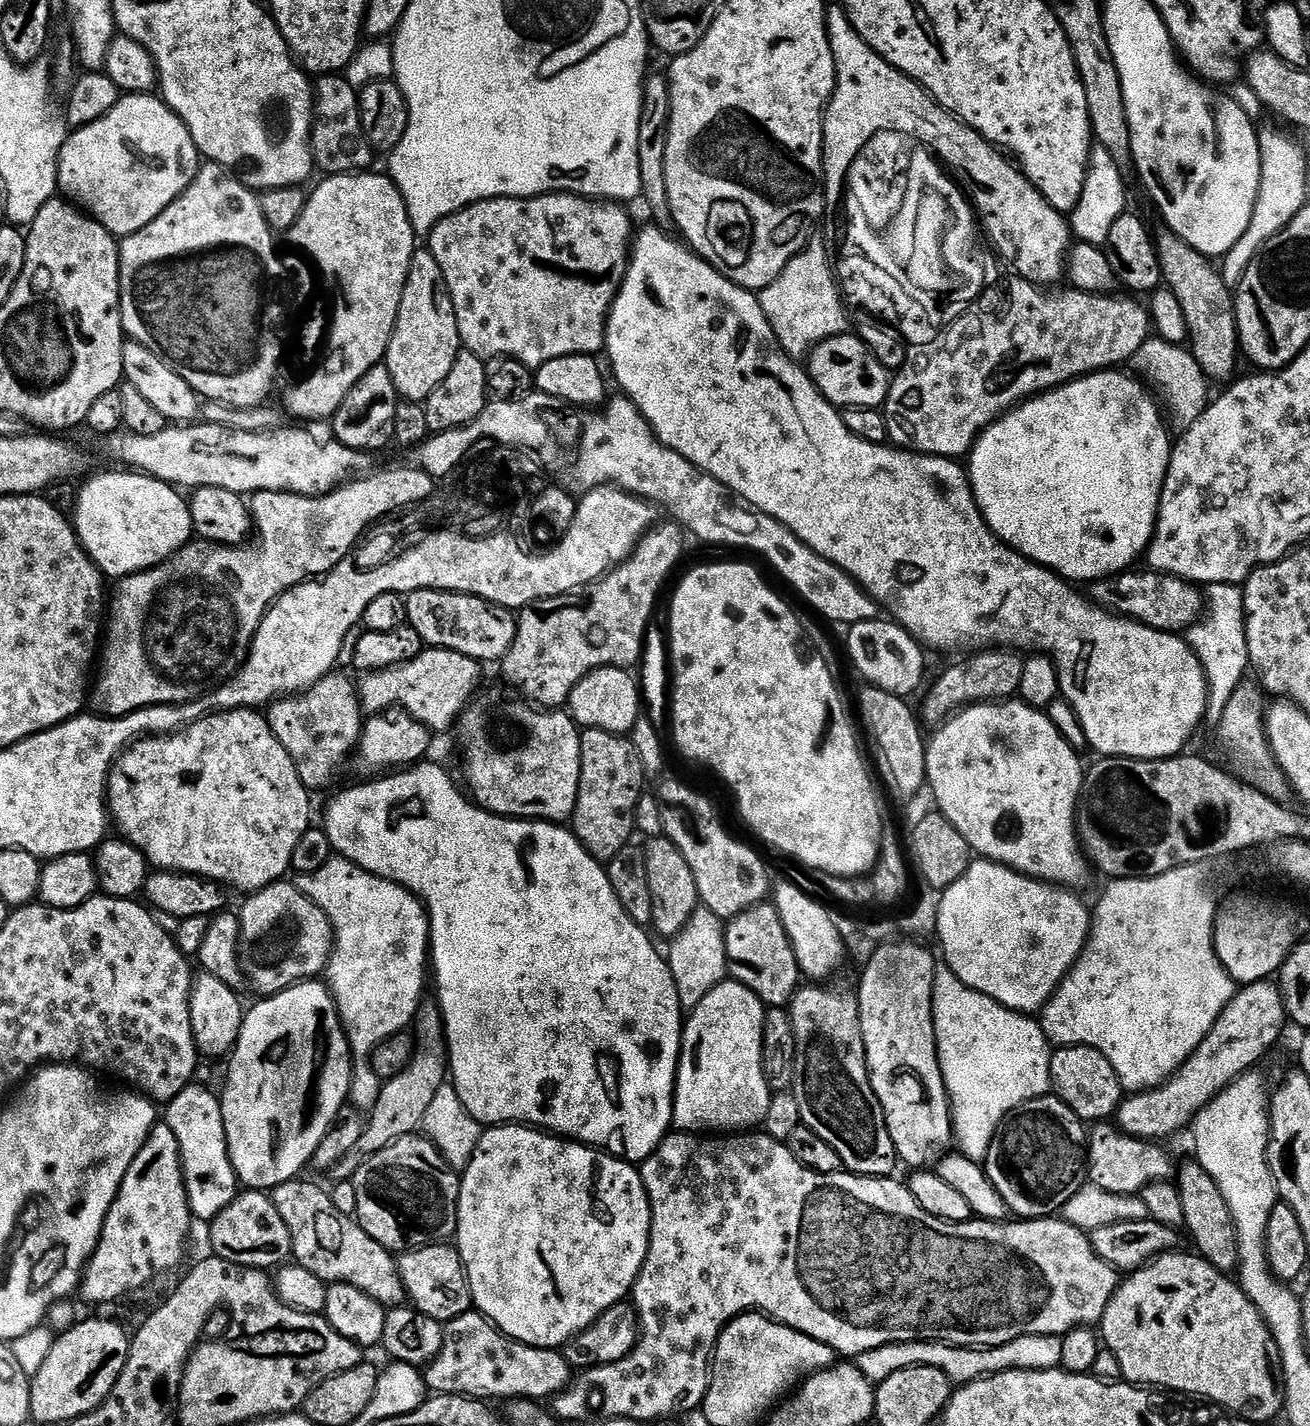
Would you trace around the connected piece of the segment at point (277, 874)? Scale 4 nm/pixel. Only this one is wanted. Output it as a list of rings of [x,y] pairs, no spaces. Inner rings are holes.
[[[238,708],[235,710],[220,710],[211,716],[205,715],[196,721],[195,724],[189,724],[183,730],[175,734],[160,734],[155,738],[140,738],[135,741],[119,757],[119,767],[128,768],[128,776],[120,770],[113,771],[108,777],[108,810],[111,819],[120,827],[119,835],[128,843],[133,844],[145,858],[153,869],[161,872],[185,872],[191,876],[198,876],[206,880],[214,880],[221,886],[233,884],[238,891],[243,894],[259,892],[267,884],[275,884],[285,879],[284,875],[289,875],[294,858],[294,846],[302,839],[302,834],[313,823],[312,820],[312,800],[310,790],[298,778],[298,770],[286,754],[282,742],[272,733],[272,727],[269,726],[267,719],[259,711],[250,708]]]

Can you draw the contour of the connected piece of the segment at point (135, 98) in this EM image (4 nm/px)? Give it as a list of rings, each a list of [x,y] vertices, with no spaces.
[[[124,94],[101,120],[75,129],[65,139],[60,151],[58,188],[71,203],[87,212],[107,232],[123,238],[154,222],[166,206],[173,204],[189,188],[201,167],[202,157],[190,130],[163,99],[152,94]]]

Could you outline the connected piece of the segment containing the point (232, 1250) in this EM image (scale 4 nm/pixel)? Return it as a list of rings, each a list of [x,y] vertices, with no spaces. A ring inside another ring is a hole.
[[[260,1190],[241,1191],[207,1228],[211,1251],[226,1262],[234,1262],[239,1268],[276,1270],[292,1256],[290,1230],[286,1222],[282,1222],[282,1214],[278,1214],[271,1195]]]

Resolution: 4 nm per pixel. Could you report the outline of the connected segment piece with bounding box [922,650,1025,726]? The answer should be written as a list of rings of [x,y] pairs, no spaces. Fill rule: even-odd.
[[[980,650],[977,651],[975,654],[969,656],[972,656],[969,658],[969,660],[964,660],[961,662],[961,664],[956,664],[953,666],[953,668],[946,669],[945,672],[942,673],[941,676],[938,677],[937,680],[933,682],[932,689],[930,689],[929,692],[925,694],[924,716],[922,712],[922,720],[925,725],[932,724],[931,726],[939,726],[943,724],[944,721],[947,720],[949,716],[959,712],[960,709],[965,706],[971,706],[981,702],[992,702],[992,701],[1003,702],[1009,698],[1015,697],[1017,693],[1019,693],[1020,683],[1022,682],[1022,666],[1024,665],[1025,662],[1025,657],[1023,655],[1017,654],[1015,651],[1012,650]]]

